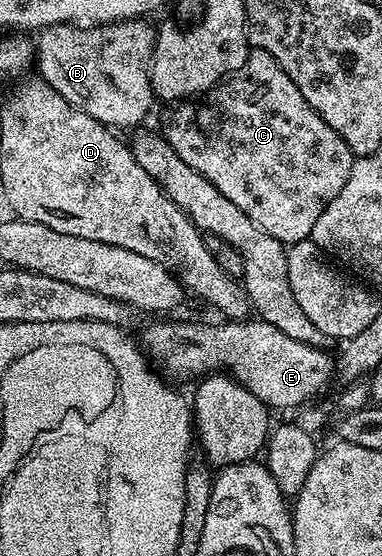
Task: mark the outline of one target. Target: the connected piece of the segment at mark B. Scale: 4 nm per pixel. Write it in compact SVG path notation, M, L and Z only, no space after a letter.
M137 18L134 20L115 20L113 24L95 24L93 28L80 28L77 24L55 24L49 28L43 29L39 33L38 39L35 41L36 59L34 61L34 68L39 79L44 80L49 86L58 94L62 94L62 98L66 98L66 102L70 102L76 108L80 108L86 114L90 114L90 118L94 118L98 122L108 125L113 130L121 130L120 128L130 128L134 124L140 124L148 116L148 111L154 105L154 97L152 95L152 51L156 45L155 27L151 28L148 25L149 21L144 18Z

